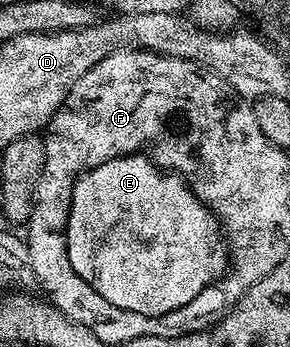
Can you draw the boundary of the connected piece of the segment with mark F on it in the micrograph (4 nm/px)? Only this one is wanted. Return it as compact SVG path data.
M124 47L93 65L70 88L64 103L46 126L44 140L44 171L34 188L34 206L24 229L28 266L34 272L39 287L46 292L45 300L73 321L92 319L92 313L102 313L104 299L102 295L92 291L92 287L84 283L84 279L80 279L76 271L72 271L66 250L66 220L72 187L87 169L94 169L112 157L139 152L143 148L141 145L154 141L152 160L155 165L185 177L186 181L194 181L194 169L198 169L198 192L195 195L201 200L204 197L214 197L214 193L210 193L210 185L206 185L206 181L214 181L210 173L222 173L222 169L238 169L238 173L242 173L242 169L262 169L262 153L266 142L264 131L260 131L260 126L256 123L251 102L239 97L223 77L203 69L195 61L165 57L148 49L129 47Z

